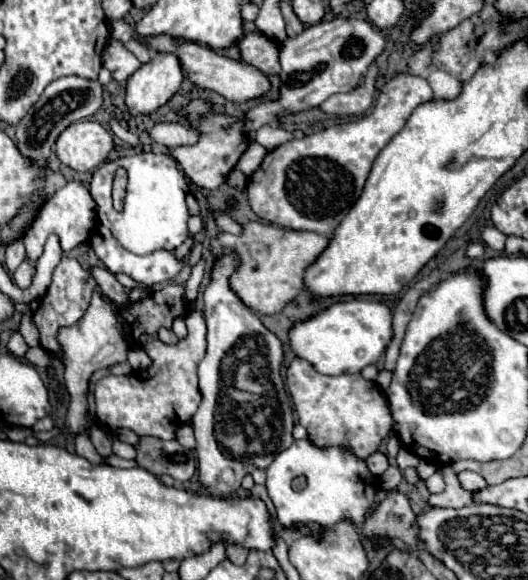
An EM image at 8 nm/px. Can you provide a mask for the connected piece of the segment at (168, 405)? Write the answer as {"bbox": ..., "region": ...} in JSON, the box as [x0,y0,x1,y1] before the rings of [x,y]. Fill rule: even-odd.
{"bbox":[95,309,207,439],"region":[[[196,309],[187,314],[186,326],[187,337],[173,347],[159,339],[153,339],[153,337],[141,337],[143,349],[153,359],[153,365],[149,369],[145,369],[143,373],[133,371],[131,375],[119,375],[119,377],[107,375],[95,385],[96,417],[101,425],[105,425],[109,431],[125,427],[125,429],[135,431],[137,435],[151,435],[151,437],[159,437],[159,439],[175,439],[177,427],[183,421],[185,423],[191,421],[193,413],[197,411],[197,407],[201,403],[201,393],[199,393],[199,387],[197,387],[197,363],[203,359],[203,355],[206,353],[207,327],[205,319],[201,317],[201,312]]]}

